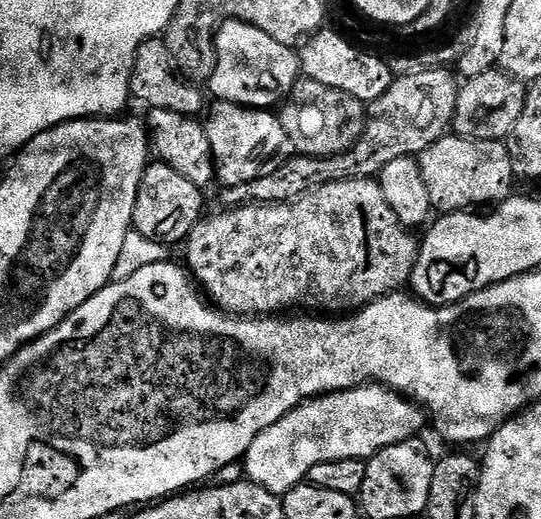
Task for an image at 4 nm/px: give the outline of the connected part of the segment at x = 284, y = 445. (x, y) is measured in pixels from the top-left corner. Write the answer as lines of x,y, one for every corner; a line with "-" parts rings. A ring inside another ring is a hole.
364,384
332,394
323,394
320,398
310,398
285,416
281,416
277,424
265,428
265,432
255,437
245,455
245,474
258,486
264,486
269,492
282,496
288,494
294,486
300,485
316,464
350,458
366,460
372,458
379,450
416,437
420,433
418,430
423,426
423,418
425,422
424,411
412,399
382,384

